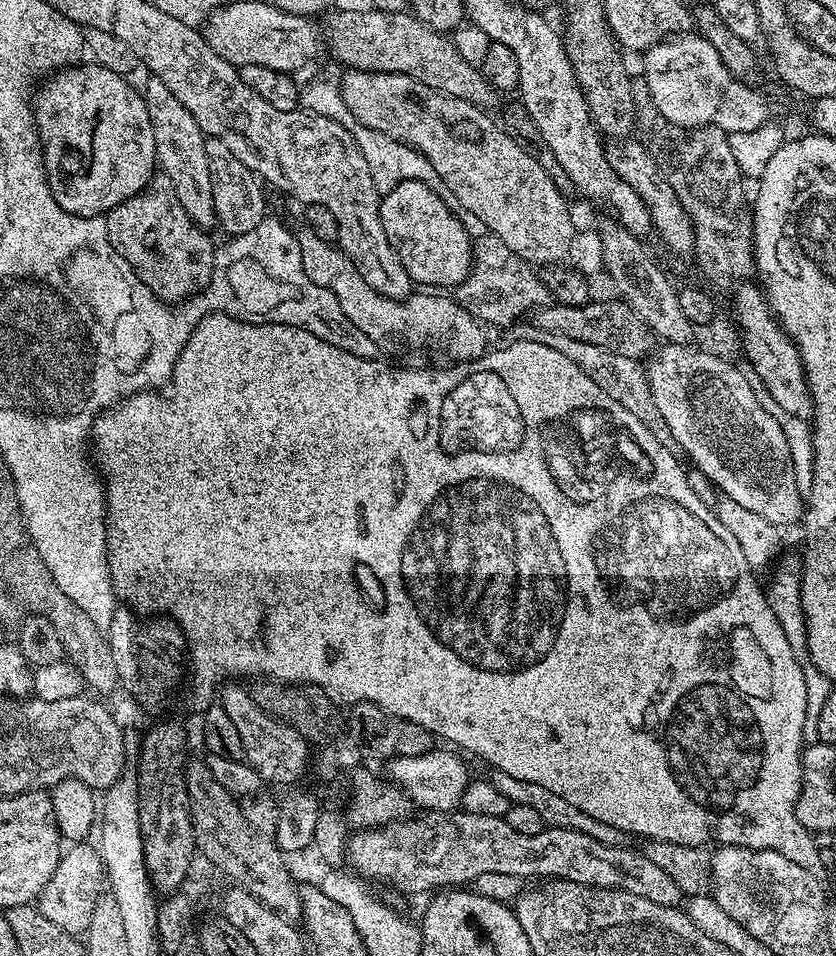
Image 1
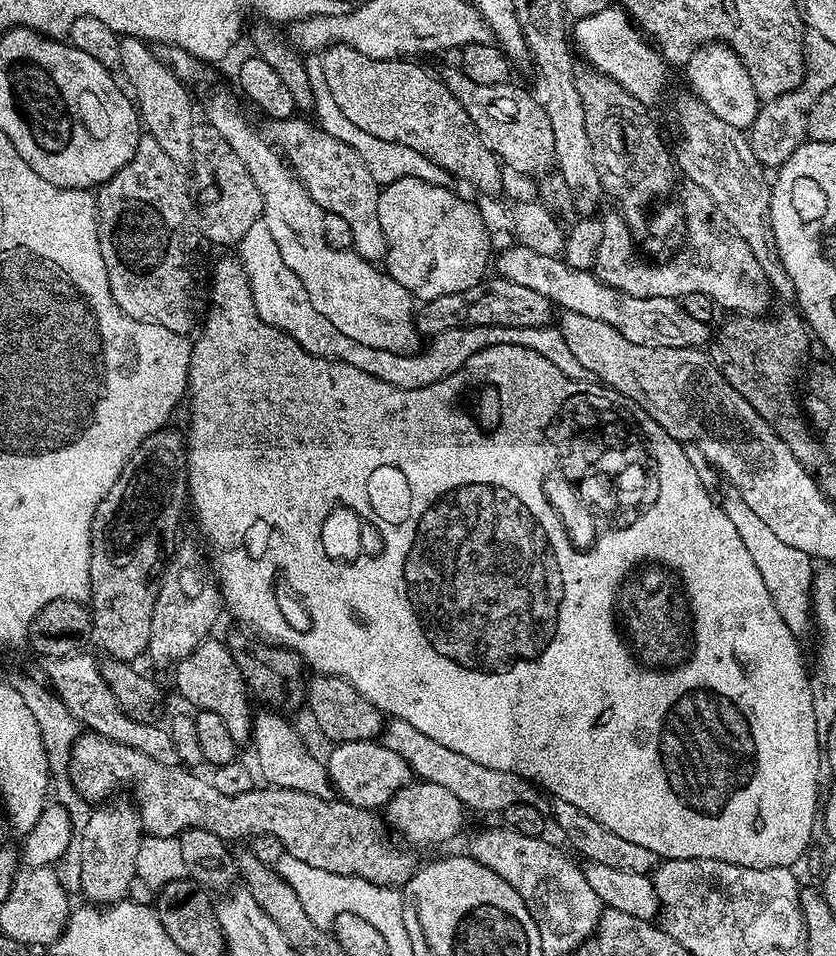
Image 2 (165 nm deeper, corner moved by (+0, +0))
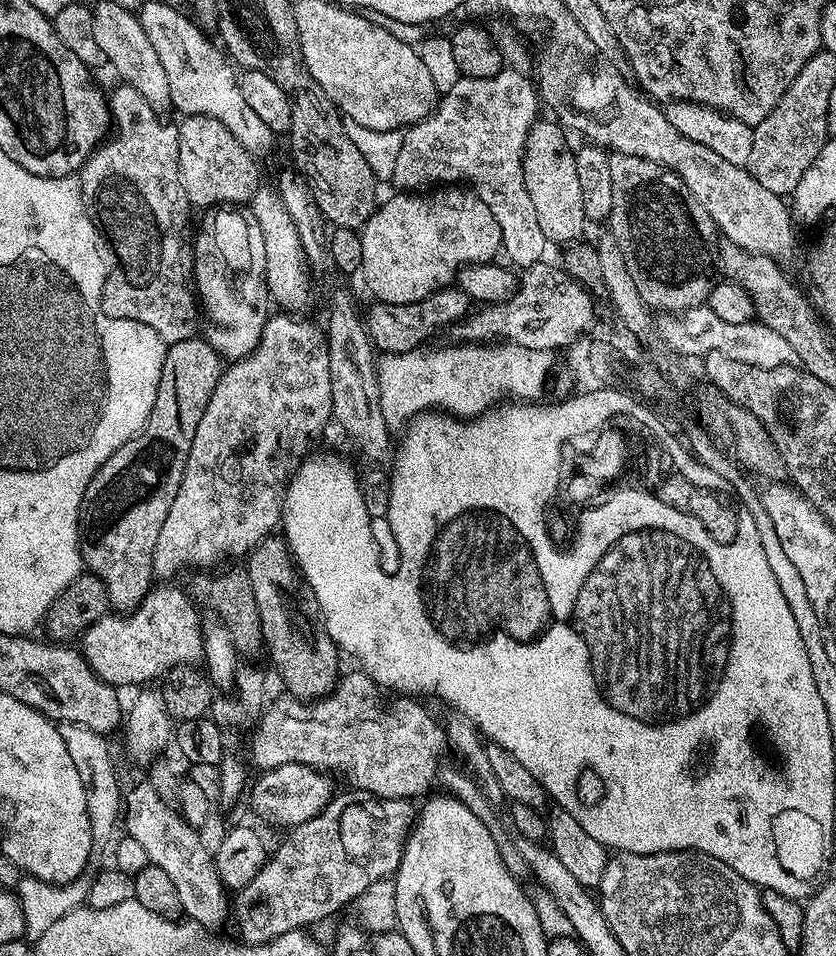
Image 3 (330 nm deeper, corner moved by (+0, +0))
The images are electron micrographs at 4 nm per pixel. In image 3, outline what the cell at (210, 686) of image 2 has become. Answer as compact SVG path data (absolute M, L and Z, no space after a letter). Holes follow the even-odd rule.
M159 586L153 587L147 594L144 595L144 600L140 603L140 607L136 609L134 612L124 614L109 614L107 616L103 616L98 622L94 622L94 626L90 626L87 632L84 633L82 637L82 645L84 644L84 648L82 647L82 655L85 660L88 661L88 665L90 665L93 670L95 670L96 675L100 677L101 680L107 682L107 684L113 686L121 686L120 684L140 684L136 686L144 686L147 680L152 679L154 676L157 678L163 677L167 672L169 672L172 668L178 668L181 666L196 666L203 661L204 658L204 630L202 627L202 616L199 616L196 613L197 605L193 603L189 596L183 592L180 588L159 588Z

